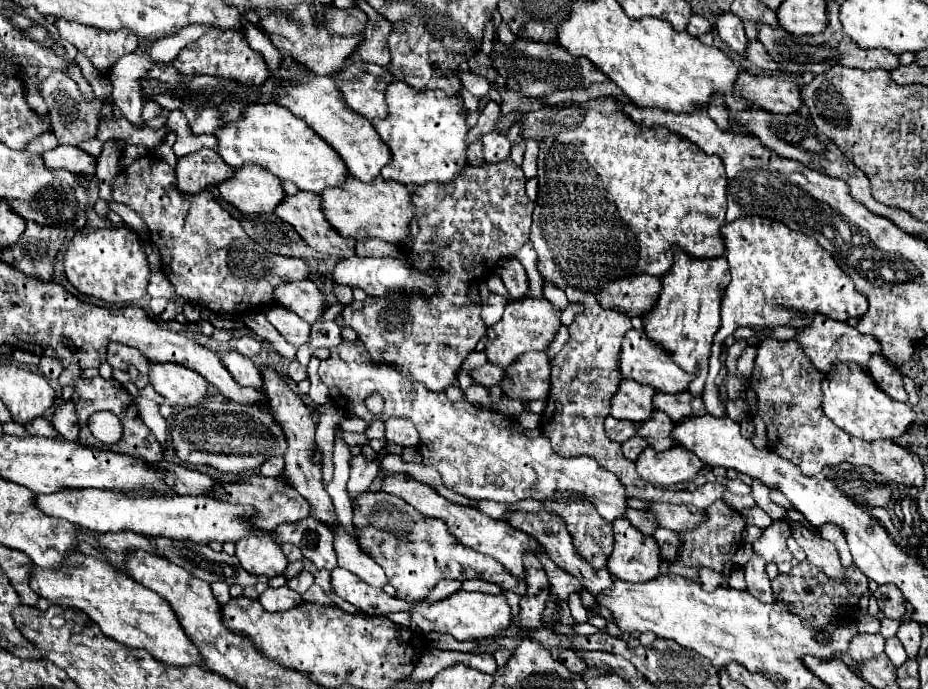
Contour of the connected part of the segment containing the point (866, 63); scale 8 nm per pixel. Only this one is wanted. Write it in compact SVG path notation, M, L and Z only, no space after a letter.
M827 2L827 10L829 10L829 25L819 35L811 35L811 37L805 37L805 41L799 41L799 37L791 37L791 33L787 33L781 27L773 31L773 29L767 29L767 25L757 25L757 29L759 29L759 41L765 45L767 53L775 61L779 61L779 65L783 65L789 73L805 73L805 71L811 71L813 75L823 75L823 73L827 73L835 65L855 67L855 69L863 69L863 71L871 71L871 69L891 71L891 69L897 69L899 67L899 57L895 53L891 53L887 49L861 49L861 47L857 47L841 31L838 2Z

